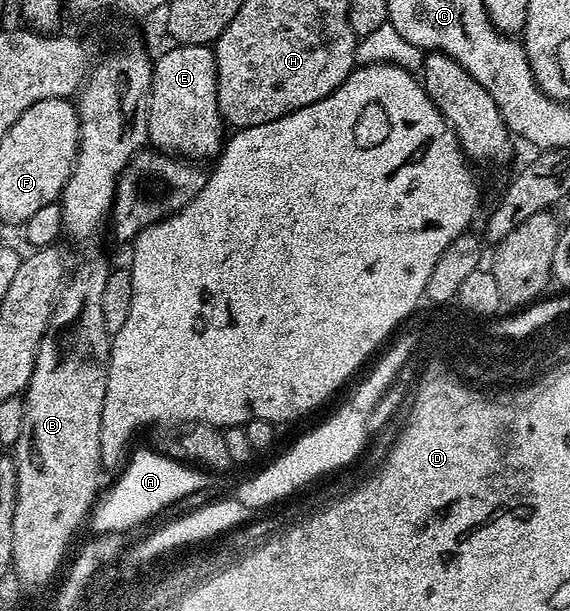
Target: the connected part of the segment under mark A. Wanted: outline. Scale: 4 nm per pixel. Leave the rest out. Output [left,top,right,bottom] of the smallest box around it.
[90,448,209,535]

